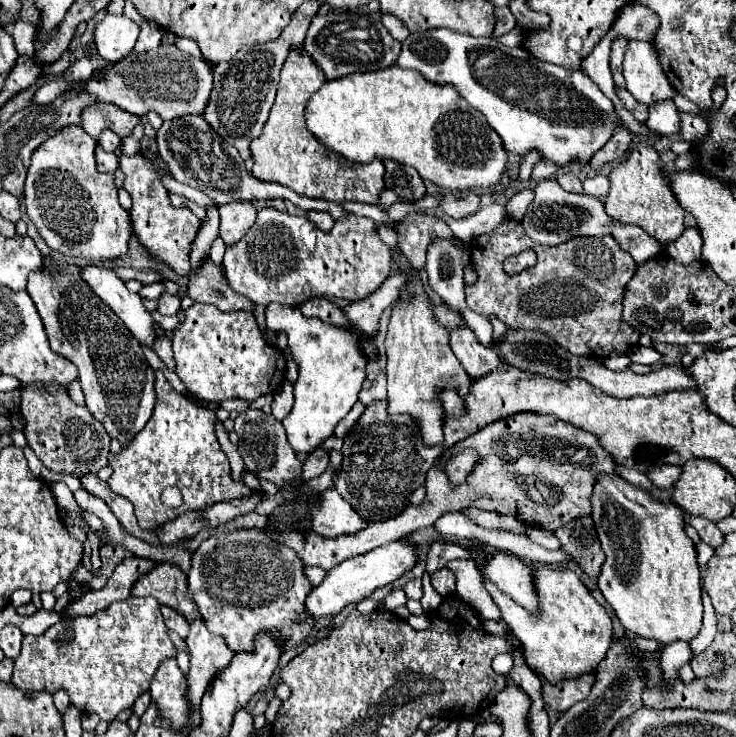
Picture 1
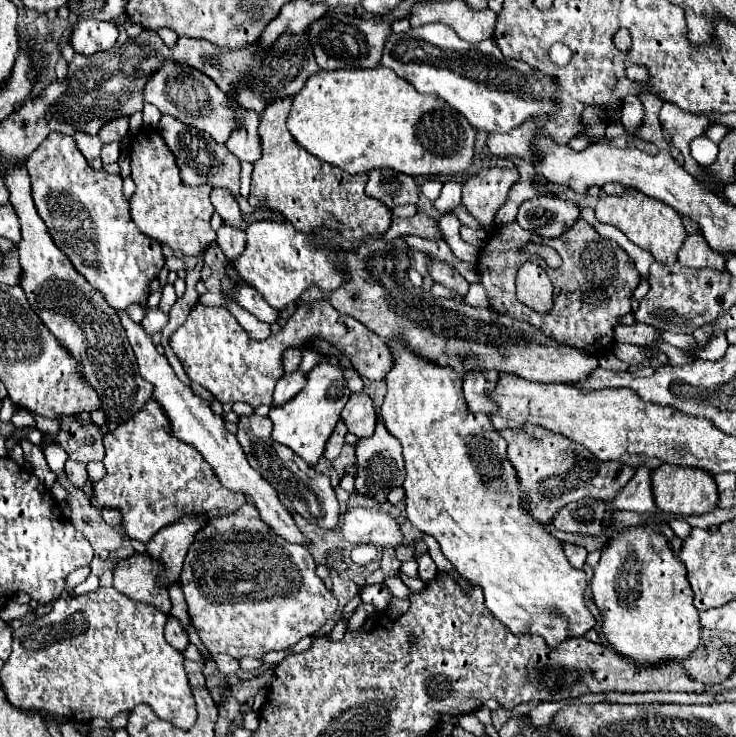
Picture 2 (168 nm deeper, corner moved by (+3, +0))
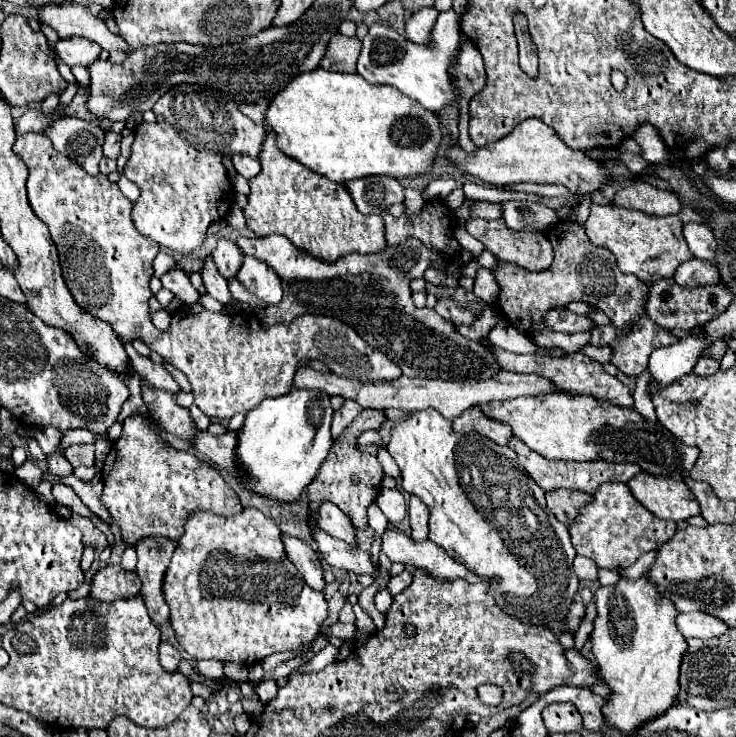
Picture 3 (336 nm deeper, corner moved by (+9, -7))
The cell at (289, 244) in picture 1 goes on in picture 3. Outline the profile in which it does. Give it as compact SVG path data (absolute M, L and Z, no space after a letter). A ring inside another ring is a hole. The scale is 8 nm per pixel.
M244 258L244 264L238 272L238 282L252 294L256 294L258 298L266 300L268 304L276 306L282 300L282 282L276 276L276 272L272 272L272 268L268 268L268 264L264 264L262 260L256 258Z

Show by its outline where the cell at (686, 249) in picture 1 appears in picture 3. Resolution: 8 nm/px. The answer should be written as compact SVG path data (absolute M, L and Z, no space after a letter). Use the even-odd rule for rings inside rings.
M694 258L690 262L684 262L676 270L674 282L680 286L688 286L688 288L700 288L700 286L708 286L708 284L718 284L720 276L708 260Z

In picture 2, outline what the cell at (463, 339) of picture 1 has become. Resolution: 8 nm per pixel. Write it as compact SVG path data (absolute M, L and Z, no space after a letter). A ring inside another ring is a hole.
M470 371L464 375L464 397L470 411L494 411L494 401L484 399L484 393L494 389L498 381L498 371Z

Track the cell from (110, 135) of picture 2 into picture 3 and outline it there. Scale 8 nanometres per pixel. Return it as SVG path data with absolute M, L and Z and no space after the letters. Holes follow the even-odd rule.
M106 132L106 140L104 140L104 156L106 156L106 158L114 158L114 160L120 156L120 134Z

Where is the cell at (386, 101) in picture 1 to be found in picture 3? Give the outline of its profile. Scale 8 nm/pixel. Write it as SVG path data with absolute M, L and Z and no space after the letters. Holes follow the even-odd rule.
M320 66L302 72L282 90L278 90L264 116L268 126L278 136L276 146L286 156L338 184L376 174L392 178L418 176L434 166L434 154L438 150L438 144L442 142L440 120L422 104L416 104L416 100L404 96L402 92L396 92L396 88L370 86L358 74L330 72Z

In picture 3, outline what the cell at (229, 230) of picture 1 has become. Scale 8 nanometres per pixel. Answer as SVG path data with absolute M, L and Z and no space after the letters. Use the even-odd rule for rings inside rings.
M220 238L218 240L218 246L212 252L212 258L214 258L216 266L218 266L218 272L226 280L228 278L234 278L238 274L238 270L242 266L242 260L244 260L240 248L236 248L236 244L230 242L230 240L226 240L226 238Z

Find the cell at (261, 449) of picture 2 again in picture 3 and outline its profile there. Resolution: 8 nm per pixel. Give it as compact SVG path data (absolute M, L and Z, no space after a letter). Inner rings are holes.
M324 502L318 508L318 514L320 514L318 516L318 526L324 532L328 532L334 538L344 540L350 546L358 546L358 542L356 542L356 530L354 530L350 518L340 508L336 508L336 504Z

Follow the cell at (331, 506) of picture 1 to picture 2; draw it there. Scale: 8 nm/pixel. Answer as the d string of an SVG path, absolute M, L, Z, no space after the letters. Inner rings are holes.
M352 507L342 515L340 535L352 543L370 543L376 547L398 547L402 541L398 523L384 511Z

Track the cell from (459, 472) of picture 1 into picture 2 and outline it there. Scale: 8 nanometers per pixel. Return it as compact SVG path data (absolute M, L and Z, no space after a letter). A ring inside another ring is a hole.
M402 337L388 341L388 349L392 353L392 369L386 375L388 391L380 415L386 429L404 447L406 517L410 523L440 543L444 557L462 577L484 591L486 607L512 633L540 635L548 647L556 647L572 637L584 637L596 627L596 619L584 601L586 573L574 569L560 541L520 509L520 489L514 469L506 461L506 441L492 429L486 415L468 411L462 395L462 377L452 367L442 367L416 355Z

